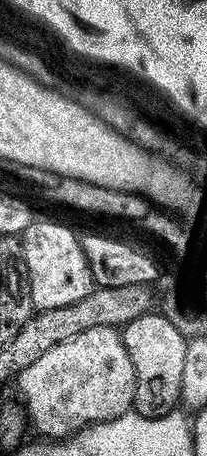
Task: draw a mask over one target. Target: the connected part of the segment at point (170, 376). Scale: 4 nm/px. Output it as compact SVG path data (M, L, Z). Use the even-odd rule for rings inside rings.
M152 312L137 316L137 320L127 323L122 327L123 344L129 354L129 360L133 362L133 372L135 373L135 401L133 403L134 413L144 414L146 418L159 418L162 414L172 413L173 404L180 401L181 378L184 371L185 352L188 339L183 337L173 324L162 312Z

